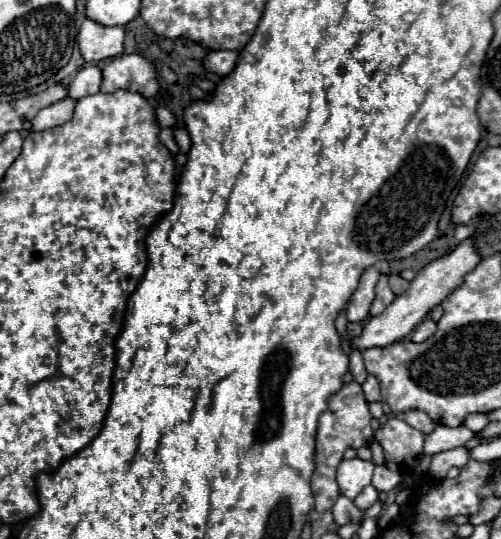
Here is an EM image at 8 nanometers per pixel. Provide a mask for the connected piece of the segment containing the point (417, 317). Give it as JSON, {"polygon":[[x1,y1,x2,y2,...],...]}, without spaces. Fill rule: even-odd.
{"polygon":[[465,239,463,243,459,243,457,249,451,255,443,255,441,259,431,261,411,281,409,289,403,295,395,297,395,301,381,315,369,317,361,335,351,339,351,347,359,349,359,351,365,351,365,349,371,349,371,347,387,347,387,345,403,339,405,335,409,335,429,315,429,311,433,307,437,307,453,289,457,289,463,283,463,277,469,271,473,271,479,261,481,261,481,257,473,249,473,239]]}

